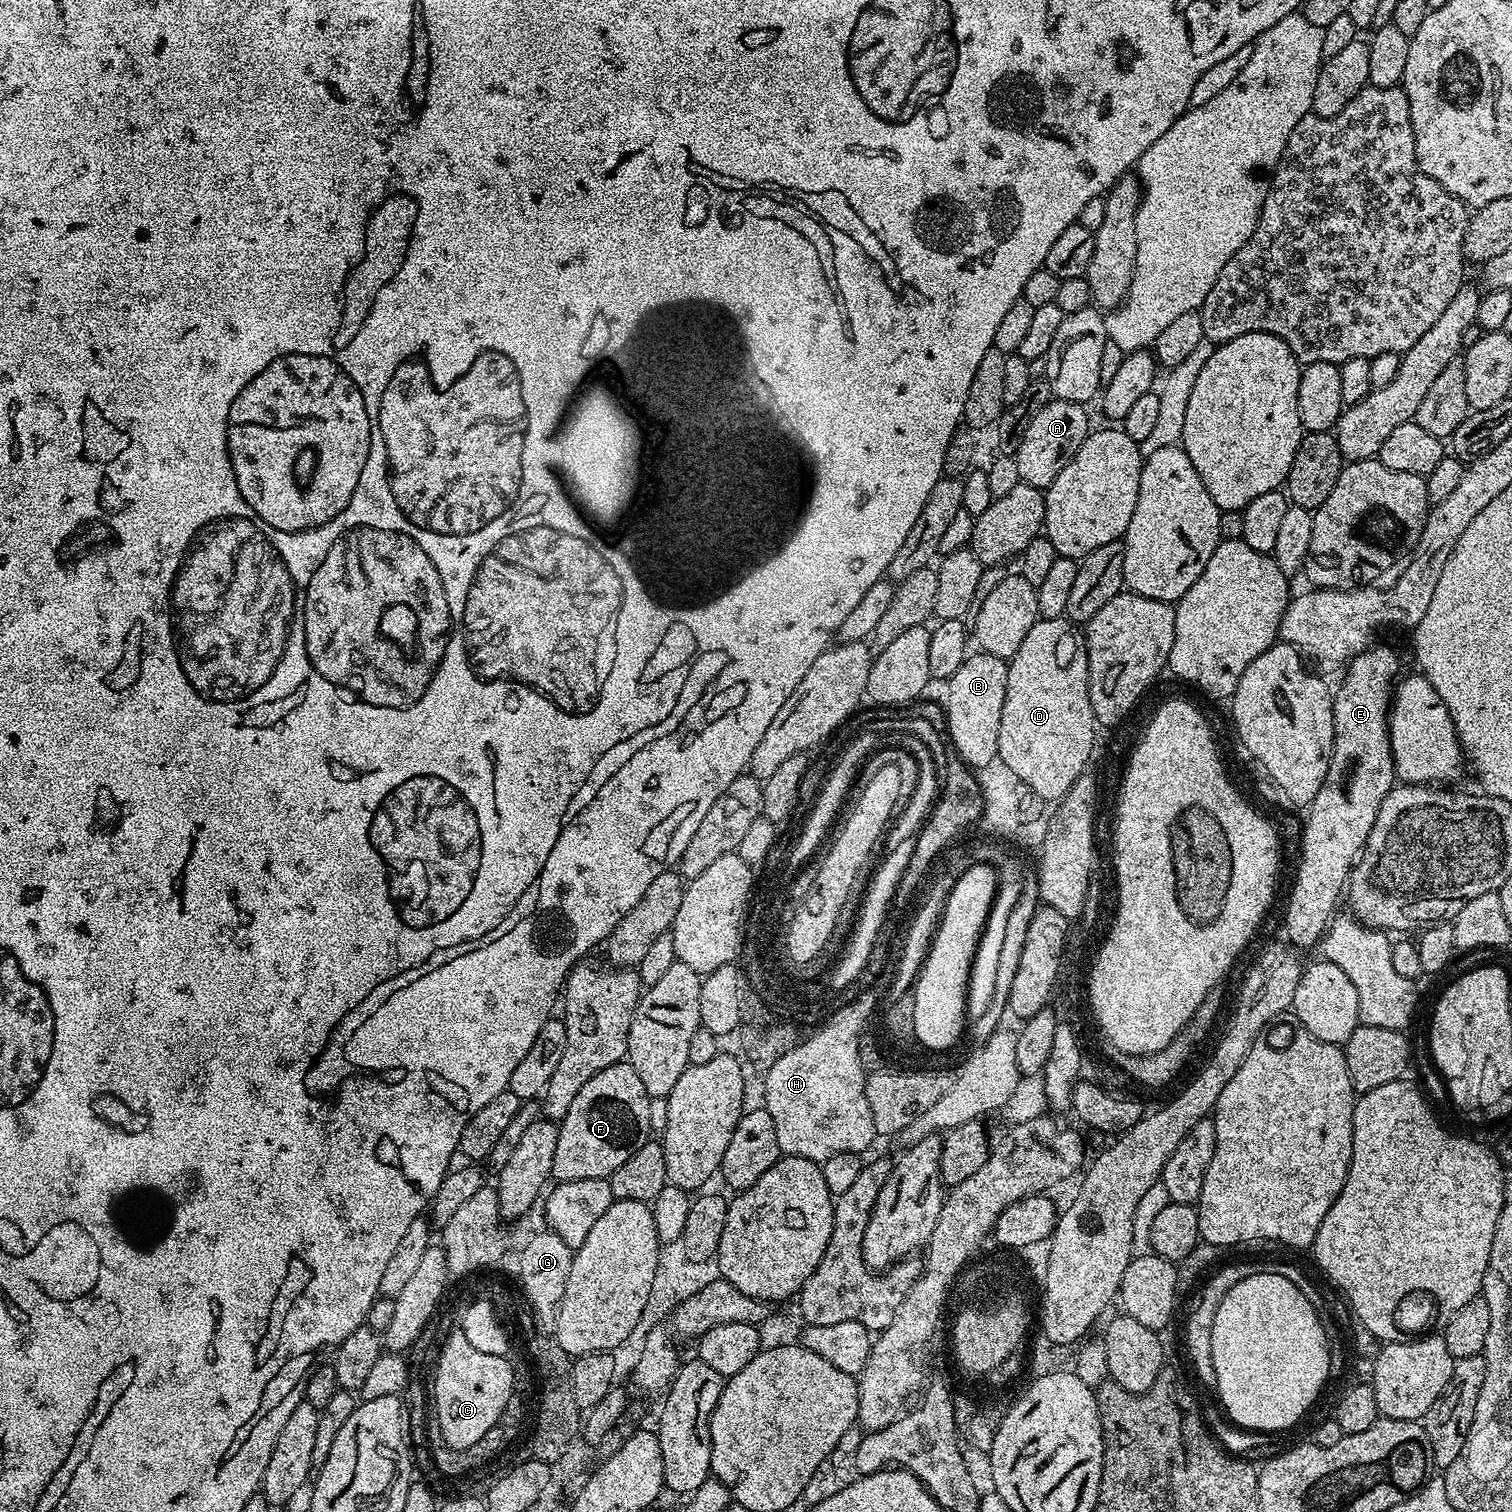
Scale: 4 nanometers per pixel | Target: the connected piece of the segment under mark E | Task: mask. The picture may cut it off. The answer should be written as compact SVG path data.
M1370 646L1348 661L1340 689L1335 689L1332 698L1332 761L1322 790L1314 794L1306 808L1308 817L1305 815L1302 820L1300 839L1304 846L1299 851L1288 909L1282 919L1282 925L1300 944L1316 946L1323 941L1334 916L1332 911L1345 895L1348 875L1360 859L1374 818L1378 818L1386 794L1397 783L1388 733L1388 709L1392 706L1394 685L1401 675L1400 660L1394 649L1376 647Z

